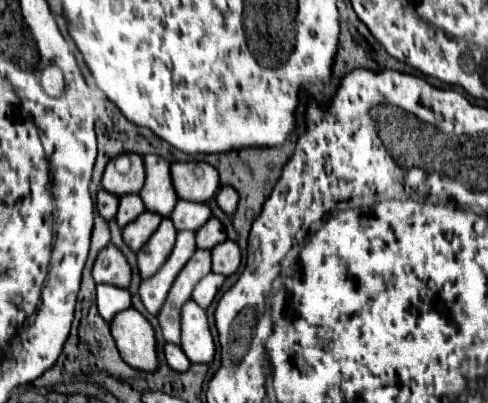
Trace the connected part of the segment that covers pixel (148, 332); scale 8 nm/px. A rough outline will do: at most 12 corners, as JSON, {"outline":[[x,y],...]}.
{"outline":[[128,307],[110,321],[122,359],[156,371],[152,325]]}

